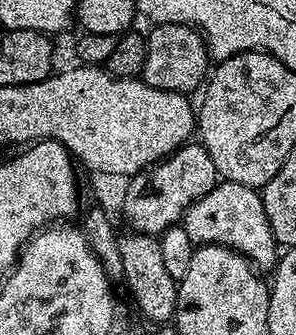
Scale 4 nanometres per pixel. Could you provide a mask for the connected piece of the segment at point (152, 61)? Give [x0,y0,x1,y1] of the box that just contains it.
[142,22,210,95]

